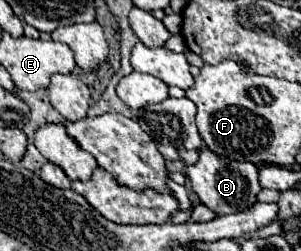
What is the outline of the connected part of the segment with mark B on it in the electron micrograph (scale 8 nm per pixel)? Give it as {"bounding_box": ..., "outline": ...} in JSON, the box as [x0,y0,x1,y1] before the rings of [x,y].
{"bounding_box":[187,147,261,215],"outline":[[[207,147],[199,151],[199,161],[195,165],[187,165],[187,177],[191,179],[193,191],[199,195],[201,203],[207,205],[215,215],[239,213],[239,211],[249,209],[257,201],[255,195],[261,191],[257,175],[259,171],[253,163],[229,161],[225,157],[211,153]]]}

